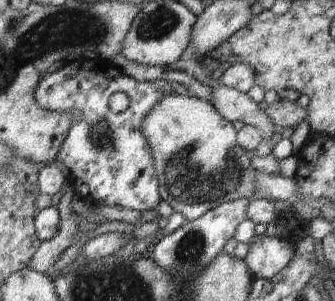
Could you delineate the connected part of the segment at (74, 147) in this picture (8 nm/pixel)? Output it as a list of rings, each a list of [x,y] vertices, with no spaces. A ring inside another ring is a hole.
[[[102,58],[66,61],[57,72],[47,73],[42,77],[34,93],[36,102],[43,109],[70,113],[75,116],[75,122],[71,123],[71,128],[66,133],[66,138],[61,144],[56,158],[68,167],[68,179],[74,194],[87,203],[123,206],[141,213],[158,208],[161,201],[159,182],[155,173],[153,154],[149,144],[145,142],[141,124],[158,100],[164,95],[174,93],[170,85],[165,80],[137,81],[133,77],[125,75],[118,66],[106,62]],[[118,91],[128,94],[130,103],[124,112],[115,114],[110,111],[108,102],[110,102],[110,96]]]

